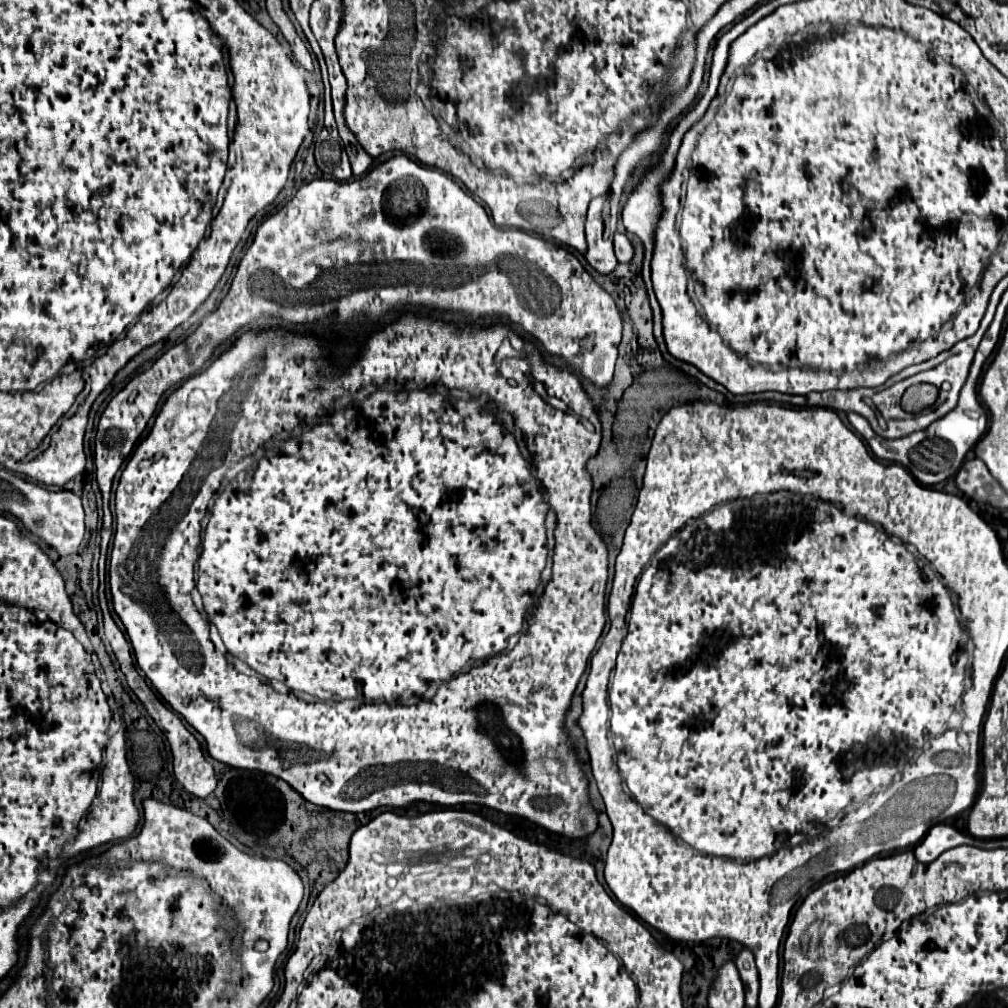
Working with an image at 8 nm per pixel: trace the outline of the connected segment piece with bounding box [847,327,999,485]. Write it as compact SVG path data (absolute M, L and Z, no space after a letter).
M991 327L985 331L983 341L981 341L981 345L979 345L979 349L975 353L975 359L973 359L971 379L967 379L965 387L961 389L957 407L951 413L947 413L943 419L937 419L935 423L931 423L927 429L917 431L917 433L911 433L907 437L901 437L901 439L883 439L883 437L879 437L871 429L871 425L867 423L865 417L861 417L861 415L857 415L853 411L847 413L847 419L849 419L851 427L859 435L863 435L863 439L867 441L867 445L875 453L875 457L903 465L923 485L937 485L937 483L945 481L947 477L955 475L959 471L965 455L969 453L969 449L973 449L973 445L981 439L981 435L987 429L987 411L979 403L979 397L977 397L977 381L979 381L979 375L981 375L979 369L987 361L987 357L991 355L991 351L993 351L993 347L997 343L997 337L999 337L999 329L995 333L993 333Z

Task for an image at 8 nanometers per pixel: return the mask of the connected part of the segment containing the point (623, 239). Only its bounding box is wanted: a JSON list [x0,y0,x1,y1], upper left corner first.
[615,233,633,263]

